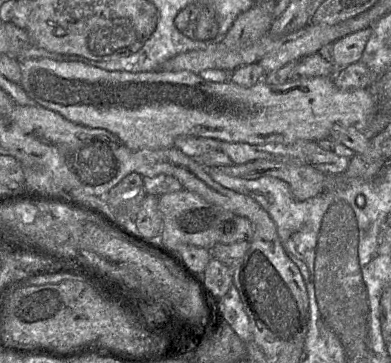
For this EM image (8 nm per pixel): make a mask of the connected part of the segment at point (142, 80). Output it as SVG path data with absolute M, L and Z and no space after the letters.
M29 58L19 60L21 69L20 85L38 106L57 112L65 119L89 128L102 128L116 135L123 144L131 150L165 149L174 147L174 141L180 136L193 136L210 138L223 142L262 144L291 144L298 140L319 141L330 137L330 132L335 126L354 127L366 133L366 127L375 109L375 100L368 88L353 91L341 91L334 84L334 75L329 77L313 77L299 80L289 80L282 84L268 84L264 78L251 87L242 87L235 84L230 78L224 82L210 82L190 71L171 72L156 70L150 72L131 73L126 71L106 71L100 68L85 65L80 62L55 61L48 58Z

